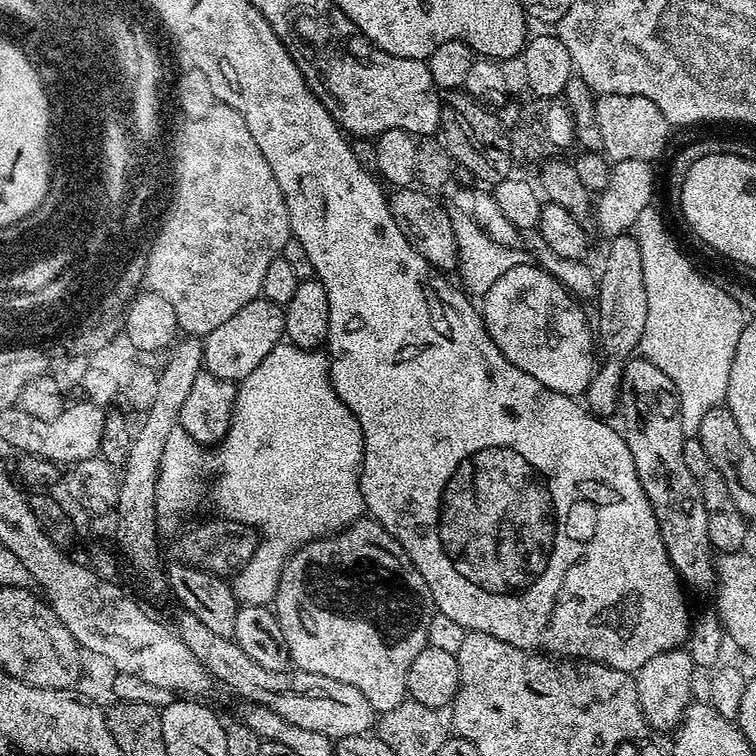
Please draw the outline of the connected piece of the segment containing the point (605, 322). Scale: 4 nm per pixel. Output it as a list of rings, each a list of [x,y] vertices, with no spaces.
[[[632,234],[613,236],[607,243],[604,269],[598,272],[598,344],[604,347],[605,357],[616,352],[625,352],[631,357],[640,348],[640,339],[646,330],[646,286],[642,278],[642,254]]]

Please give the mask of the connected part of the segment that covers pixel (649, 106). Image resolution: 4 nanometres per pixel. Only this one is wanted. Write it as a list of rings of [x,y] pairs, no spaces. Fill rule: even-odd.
[[[614,94],[613,96],[601,95],[596,102],[598,116],[598,130],[602,130],[602,152],[609,161],[618,160],[646,160],[656,162],[668,144],[668,119],[650,102],[650,98],[641,96],[627,96]]]

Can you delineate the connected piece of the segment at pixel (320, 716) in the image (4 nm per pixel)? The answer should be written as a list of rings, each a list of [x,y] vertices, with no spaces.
[[[183,610],[177,611],[174,631],[186,642],[190,654],[202,662],[209,677],[213,681],[221,680],[232,692],[237,692],[249,705],[261,704],[274,714],[286,718],[294,726],[302,726],[305,730],[318,730],[326,734],[333,742],[346,738],[347,735],[371,733],[378,719],[374,706],[362,694],[362,690],[354,690],[354,686],[346,686],[346,682],[338,682],[334,678],[326,678],[322,674],[289,670],[287,672],[271,672],[262,670],[258,662],[246,658],[235,640],[214,634],[214,630],[206,630],[206,625],[194,614]]]

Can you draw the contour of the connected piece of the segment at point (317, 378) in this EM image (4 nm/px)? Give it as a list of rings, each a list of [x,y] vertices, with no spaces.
[[[281,342],[258,362],[258,370],[239,381],[232,423],[218,444],[220,453],[216,456],[217,476],[212,484],[212,500],[221,517],[247,526],[259,535],[256,552],[231,581],[232,592],[240,604],[271,605],[284,561],[296,549],[340,532],[365,515],[364,496],[360,492],[364,435],[354,413],[332,388],[328,361],[323,351]]]

